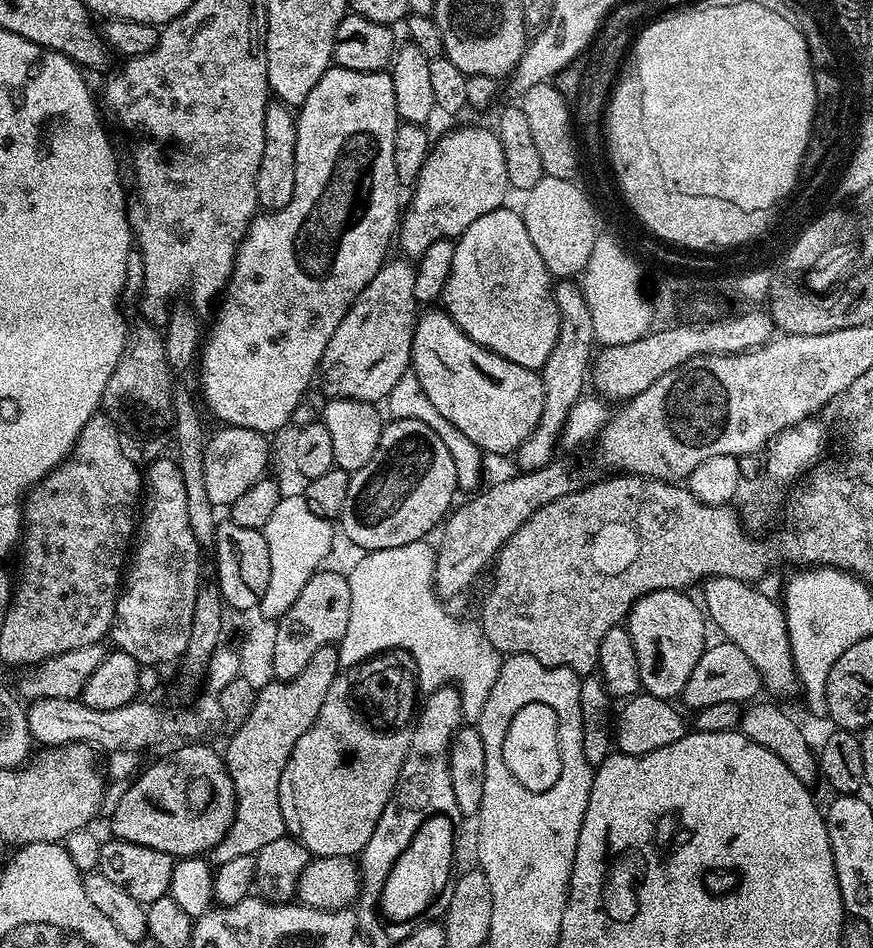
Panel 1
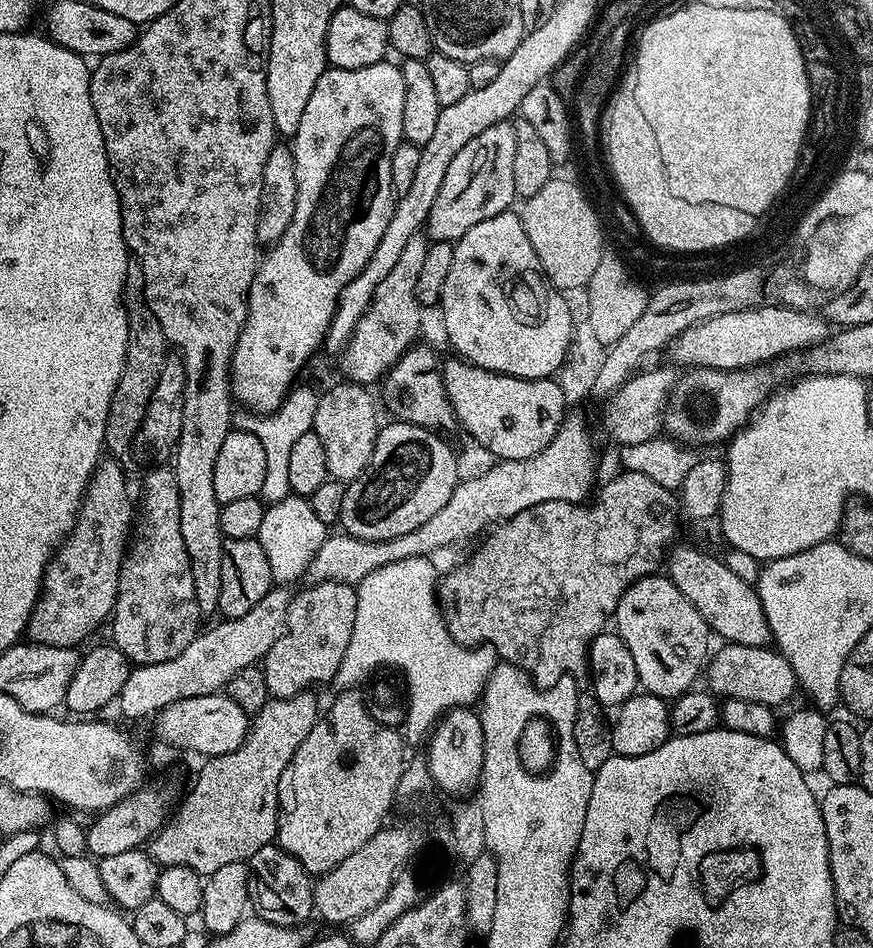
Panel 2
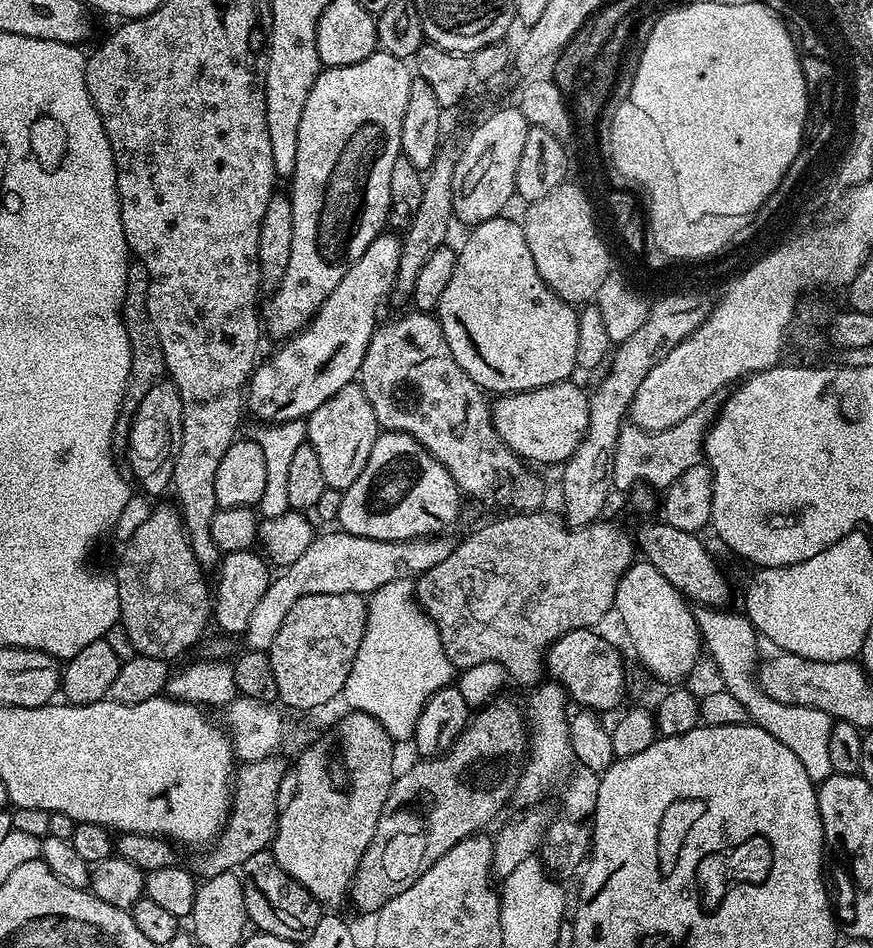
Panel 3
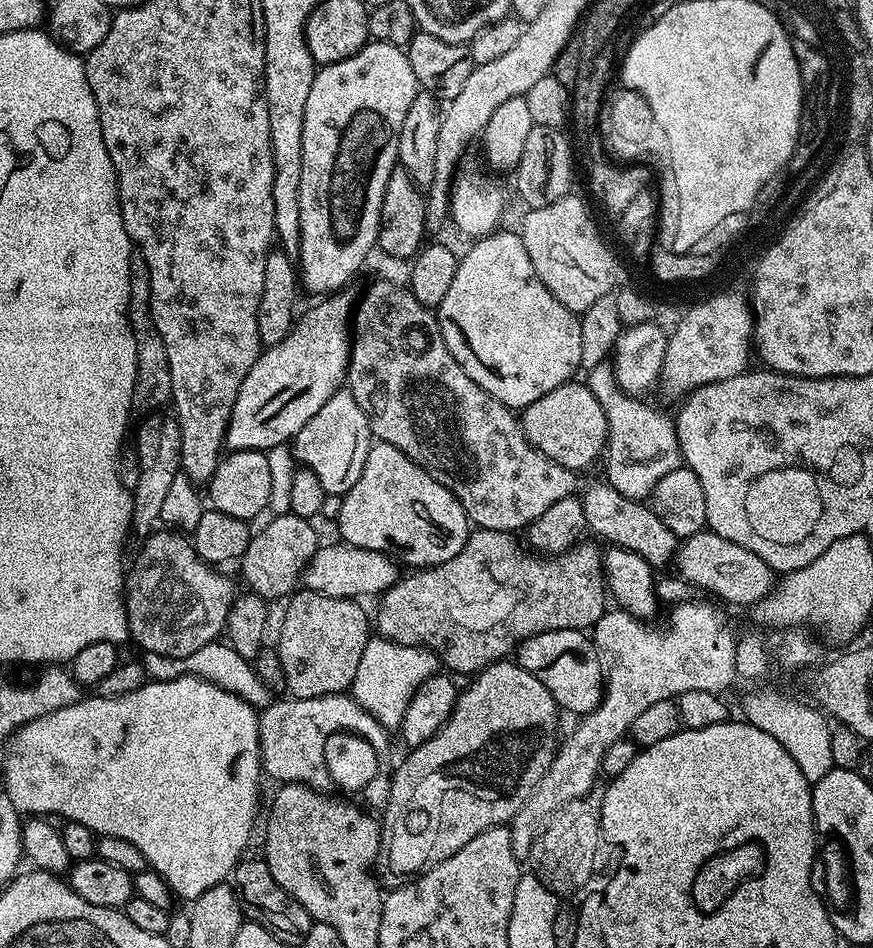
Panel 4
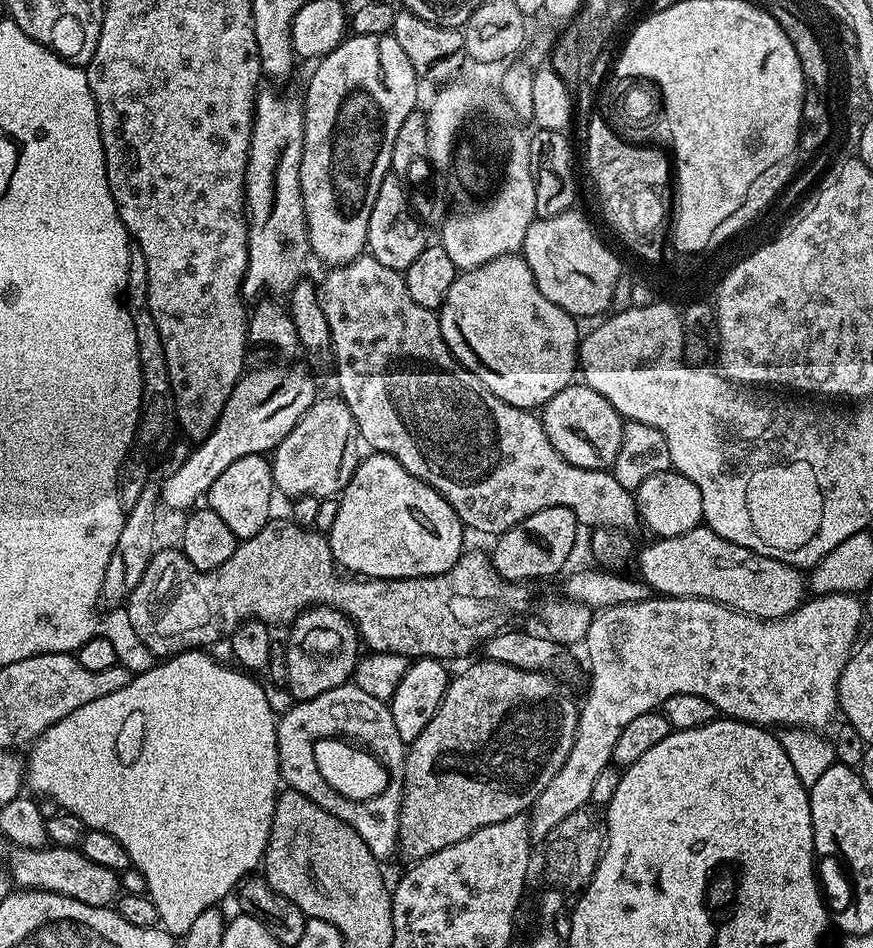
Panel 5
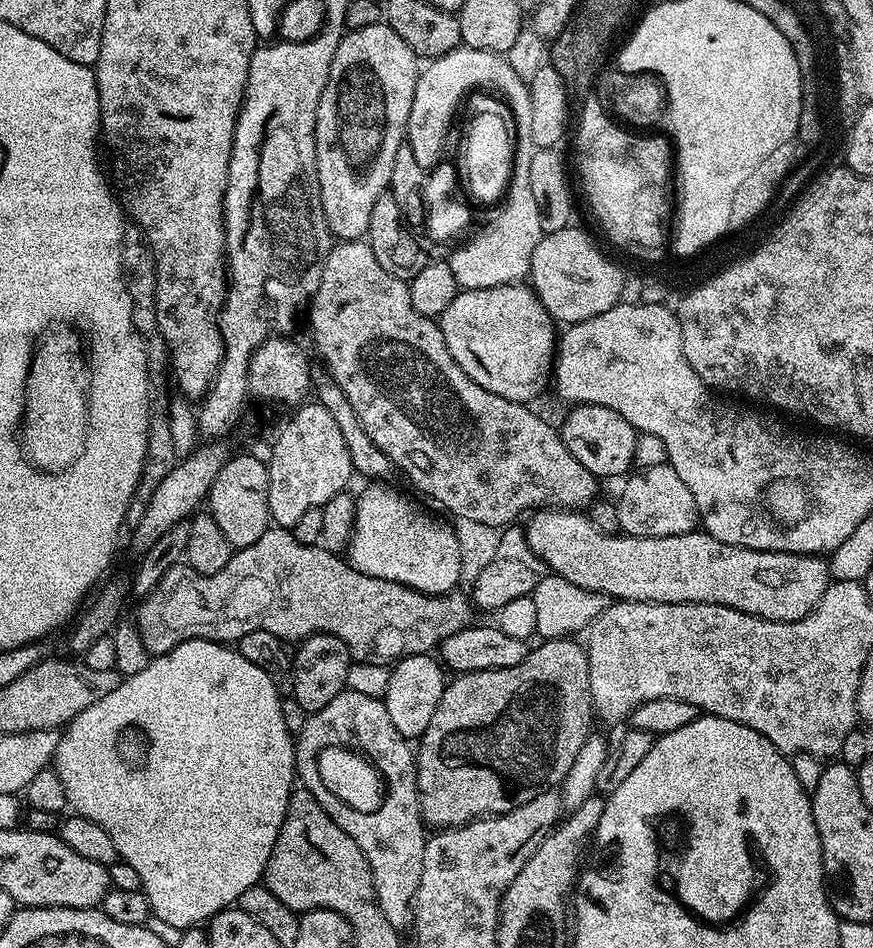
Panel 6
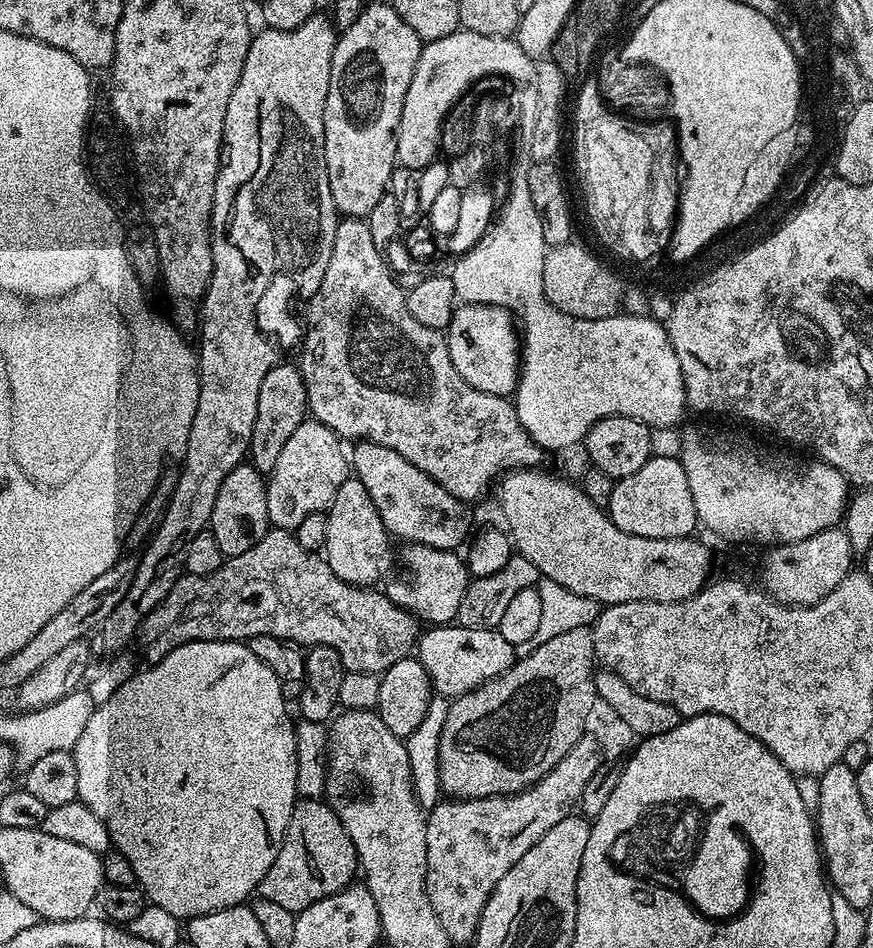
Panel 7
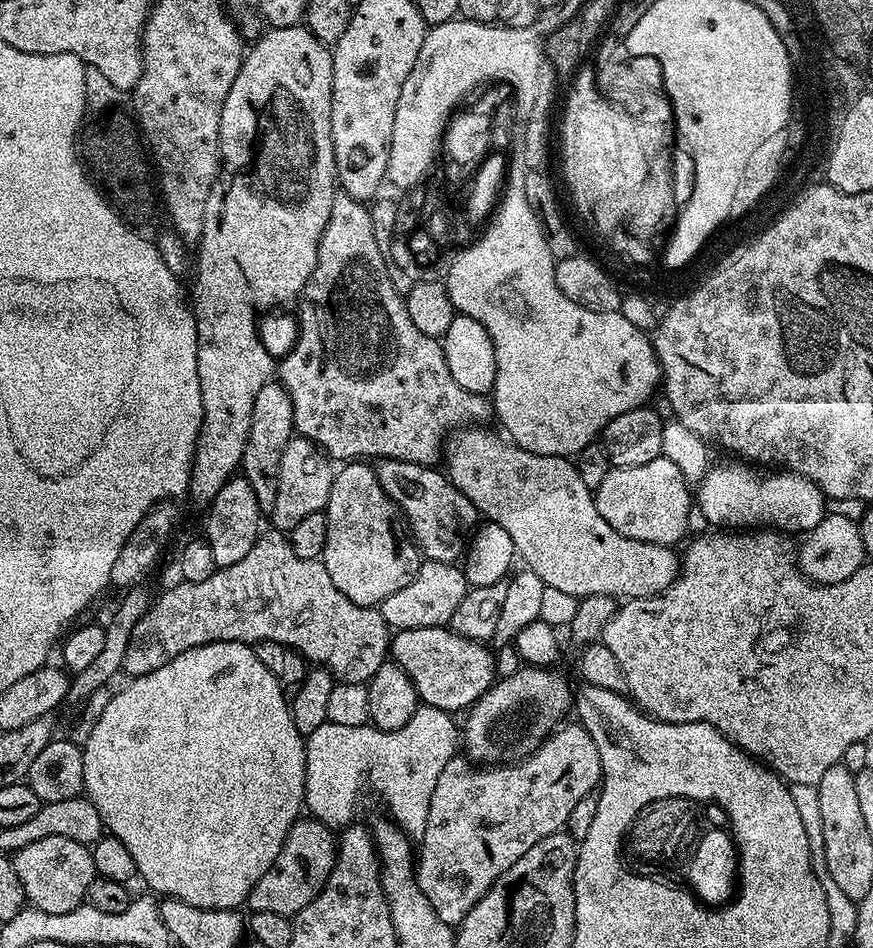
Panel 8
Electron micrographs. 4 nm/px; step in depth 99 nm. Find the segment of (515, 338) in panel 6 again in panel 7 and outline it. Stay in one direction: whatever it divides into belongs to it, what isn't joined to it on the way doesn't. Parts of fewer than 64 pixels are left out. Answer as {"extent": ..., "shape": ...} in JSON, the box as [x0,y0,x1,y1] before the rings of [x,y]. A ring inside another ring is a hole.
{"extent":[446,303,522,397],"shape":[[[461,303],[453,312],[446,329],[446,339],[454,370],[470,386],[486,394],[511,397],[520,378],[522,344],[514,317],[506,308],[493,304]]]}

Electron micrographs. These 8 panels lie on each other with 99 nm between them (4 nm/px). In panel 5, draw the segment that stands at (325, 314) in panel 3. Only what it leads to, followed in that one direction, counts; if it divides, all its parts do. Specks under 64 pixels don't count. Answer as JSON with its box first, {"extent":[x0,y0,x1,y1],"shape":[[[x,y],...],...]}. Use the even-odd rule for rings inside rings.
{"extent":[160,366,318,514],"shape":[[[260,366],[240,377],[234,386],[214,430],[191,449],[185,461],[175,465],[176,472],[169,474],[160,484],[160,503],[181,514],[195,509],[207,497],[214,478],[226,466],[257,454],[271,454],[294,430],[294,426],[310,410],[318,398],[316,380],[296,366]]]}

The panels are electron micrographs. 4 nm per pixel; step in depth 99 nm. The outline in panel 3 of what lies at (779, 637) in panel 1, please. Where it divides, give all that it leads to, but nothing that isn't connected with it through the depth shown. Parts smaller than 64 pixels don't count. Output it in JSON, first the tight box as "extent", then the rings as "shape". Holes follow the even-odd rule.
{"extent":[636,520,730,607],"shape":[[[663,520],[646,524],[636,533],[636,544],[639,551],[640,548],[642,550],[641,555],[683,593],[685,599],[699,605],[725,607],[730,598],[728,580],[700,539],[697,533],[675,529]]]}

